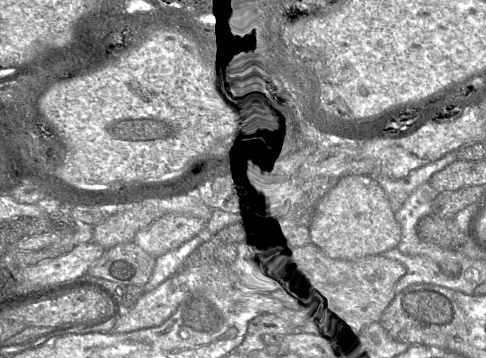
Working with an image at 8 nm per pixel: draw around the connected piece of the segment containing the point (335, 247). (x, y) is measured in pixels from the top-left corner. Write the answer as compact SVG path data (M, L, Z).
M349 174L340 177L316 204L310 222L310 239L333 258L356 260L369 255L382 255L397 247L401 227L375 177Z

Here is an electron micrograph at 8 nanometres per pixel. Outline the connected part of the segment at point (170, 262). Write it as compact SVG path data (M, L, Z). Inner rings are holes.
M204 227L197 236L156 258L155 267L145 285L145 293L158 287L184 266L186 258L203 242L212 237Z

